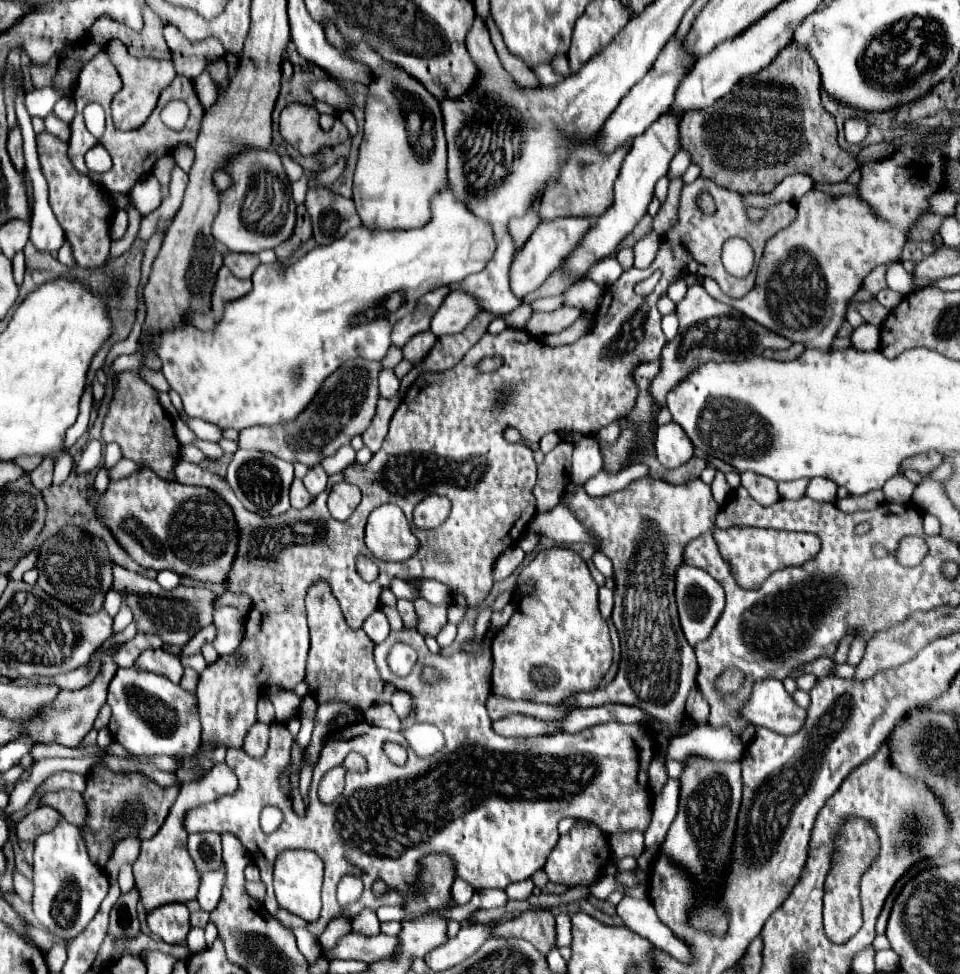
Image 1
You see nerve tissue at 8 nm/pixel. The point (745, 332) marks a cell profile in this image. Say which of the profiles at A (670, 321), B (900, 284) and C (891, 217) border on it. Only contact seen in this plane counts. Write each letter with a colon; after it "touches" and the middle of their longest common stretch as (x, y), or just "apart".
A: touches (677, 326)
B: apart
C: touches (743, 314)

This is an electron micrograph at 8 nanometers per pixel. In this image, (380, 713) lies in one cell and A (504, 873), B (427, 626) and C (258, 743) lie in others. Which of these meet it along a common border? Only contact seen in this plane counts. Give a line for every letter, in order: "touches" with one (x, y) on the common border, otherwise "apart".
A: touches (383, 727)
B: apart
C: apart

